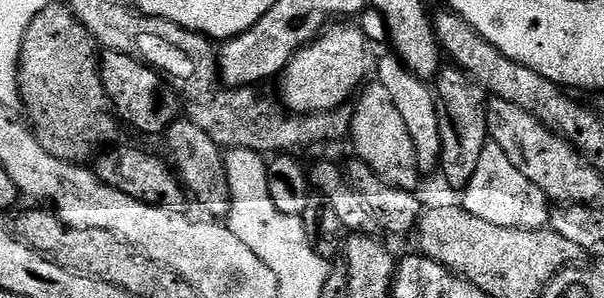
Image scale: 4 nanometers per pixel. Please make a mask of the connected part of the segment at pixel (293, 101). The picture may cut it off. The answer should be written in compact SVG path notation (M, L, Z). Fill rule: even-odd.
M336 21L325 27L315 41L308 43L284 66L278 79L279 102L293 115L317 115L343 108L347 104L344 102L361 90L364 74L367 71L369 74L368 43L369 36L364 35L355 22Z

